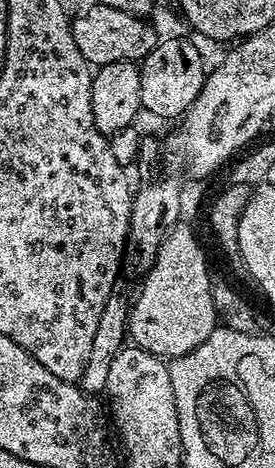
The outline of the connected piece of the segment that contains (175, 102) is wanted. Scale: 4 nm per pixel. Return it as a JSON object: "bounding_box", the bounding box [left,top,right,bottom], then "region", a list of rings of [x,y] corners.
{"bounding_box":[140,39,208,119],"region":[[[166,39],[154,46],[152,53],[140,61],[140,101],[145,114],[158,119],[174,119],[185,115],[186,110],[200,97],[200,89],[208,74],[202,60],[202,51],[190,39]]]}

